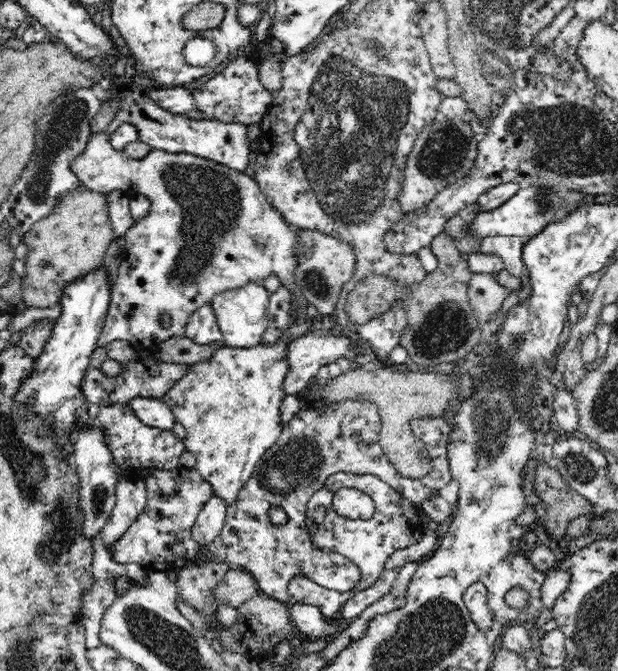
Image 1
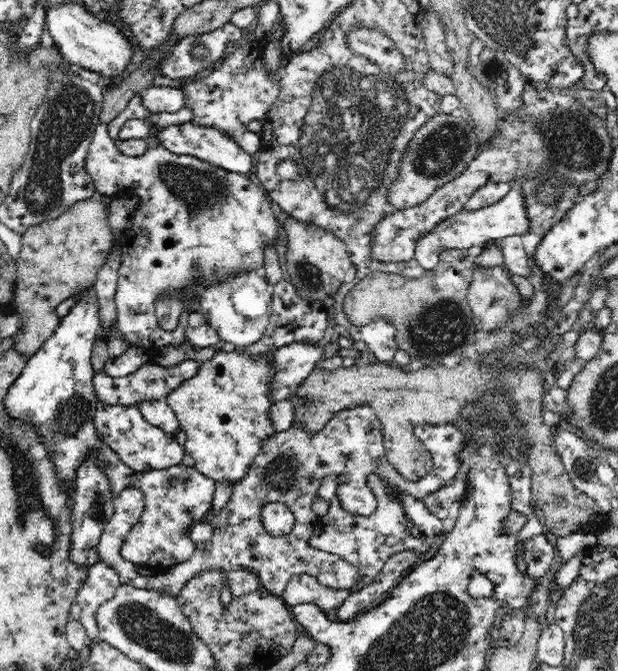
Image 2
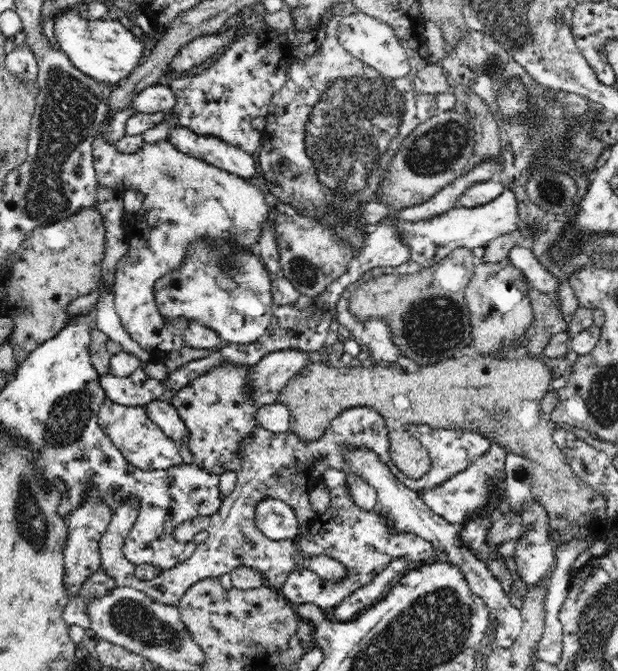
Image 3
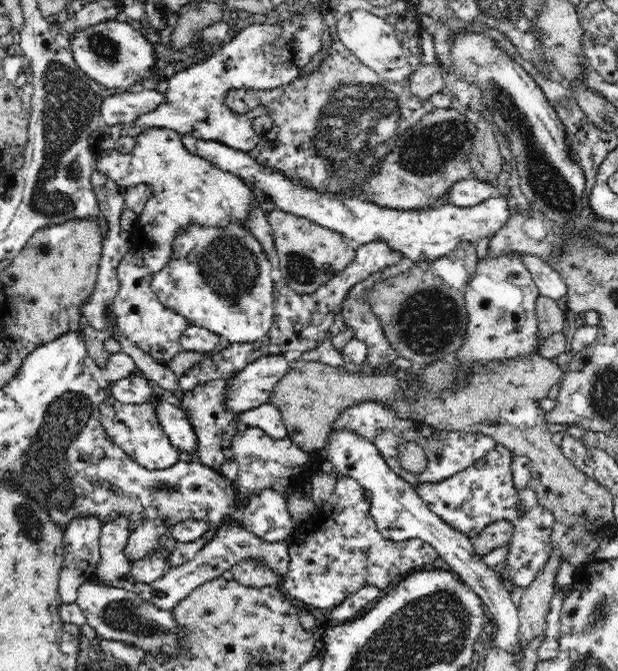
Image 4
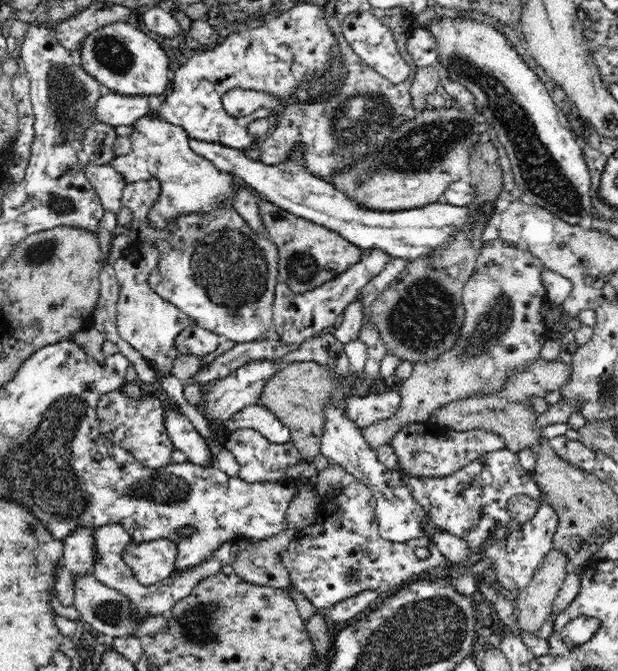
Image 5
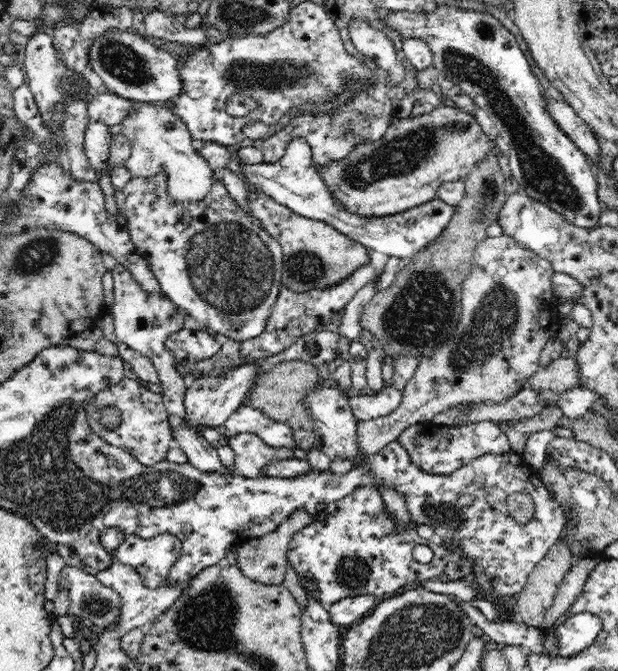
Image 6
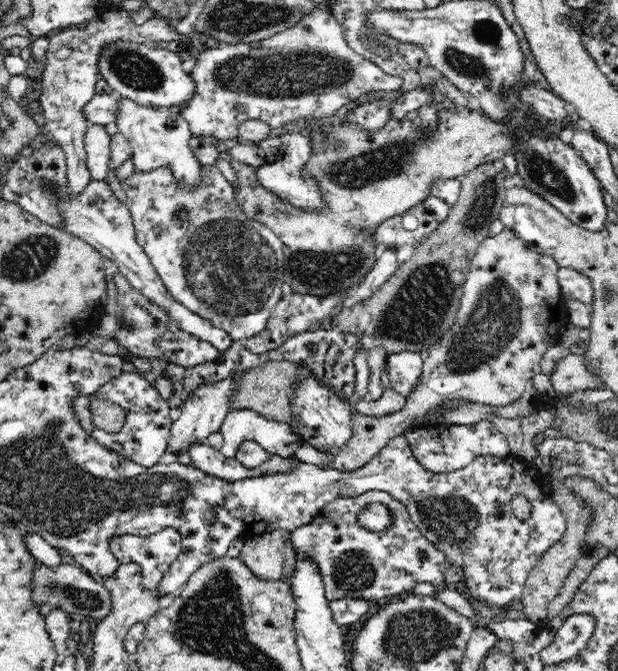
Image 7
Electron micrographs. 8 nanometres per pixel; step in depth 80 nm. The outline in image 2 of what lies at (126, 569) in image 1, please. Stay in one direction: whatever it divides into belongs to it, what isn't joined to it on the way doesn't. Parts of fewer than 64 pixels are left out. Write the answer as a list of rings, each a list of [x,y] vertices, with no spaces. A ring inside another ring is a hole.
[[[102,558],[94,566],[88,569],[84,584],[80,586],[72,606],[68,620],[74,619],[86,629],[87,636],[94,640],[98,637],[98,623],[96,623],[96,610],[106,600],[114,598],[117,588],[120,586],[120,577],[110,565],[106,565]]]

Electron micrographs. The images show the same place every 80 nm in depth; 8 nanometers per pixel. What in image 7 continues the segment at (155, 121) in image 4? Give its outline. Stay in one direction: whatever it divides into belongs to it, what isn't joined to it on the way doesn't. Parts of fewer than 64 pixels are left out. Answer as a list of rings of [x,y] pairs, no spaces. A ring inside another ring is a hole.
[[[324,11],[312,12],[312,14],[304,16],[304,19],[300,19],[295,27],[287,28],[286,31],[276,33],[264,40],[256,41],[255,43],[224,44],[224,48],[212,48],[211,50],[201,52],[197,56],[195,66],[193,66],[191,71],[195,81],[195,96],[186,106],[180,108],[181,115],[189,124],[189,129],[193,136],[199,138],[211,136],[217,138],[218,141],[236,139],[239,136],[238,126],[244,120],[262,120],[262,122],[269,124],[274,131],[278,132],[278,126],[282,126],[282,124],[290,124],[290,122],[296,122],[300,118],[318,120],[318,118],[332,116],[338,108],[346,106],[350,100],[356,100],[356,98],[360,98],[364,94],[371,94],[374,90],[399,90],[403,82],[402,77],[398,74],[388,73],[382,66],[376,64],[375,61],[356,53],[356,50],[352,49],[351,45],[347,43],[343,28],[336,22],[334,14],[329,15],[328,12]]]

